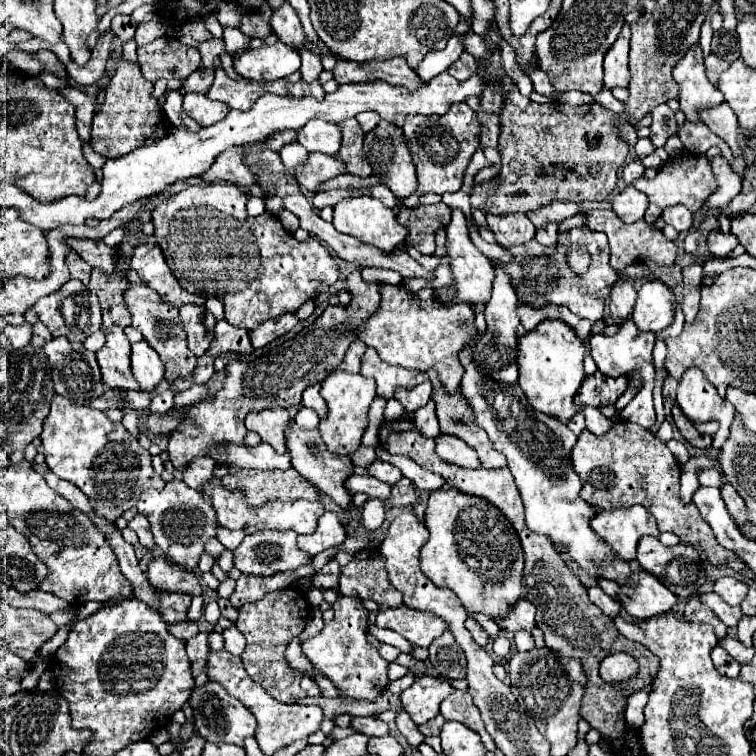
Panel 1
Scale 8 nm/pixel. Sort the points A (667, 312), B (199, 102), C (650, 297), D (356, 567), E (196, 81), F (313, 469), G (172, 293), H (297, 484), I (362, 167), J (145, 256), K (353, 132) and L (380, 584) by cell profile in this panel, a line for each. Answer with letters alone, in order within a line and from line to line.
A C
B
D L
E
F
G J
H
I K

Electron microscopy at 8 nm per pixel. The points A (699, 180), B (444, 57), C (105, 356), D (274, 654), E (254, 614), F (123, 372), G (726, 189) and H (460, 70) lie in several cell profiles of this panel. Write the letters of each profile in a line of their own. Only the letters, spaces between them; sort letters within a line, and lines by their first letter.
A
B
C F
D E
G
H

